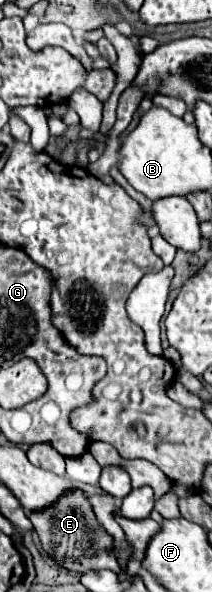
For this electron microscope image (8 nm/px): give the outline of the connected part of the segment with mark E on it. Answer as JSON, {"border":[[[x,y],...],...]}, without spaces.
{"border":[[[69,489],[59,497],[57,503],[39,511],[31,511],[29,521],[39,535],[43,551],[57,565],[77,573],[99,569],[111,569],[117,573],[117,557],[113,555],[111,539],[107,537],[107,531],[101,527],[101,523],[95,519],[95,513],[89,505],[89,495],[85,491]]]}

